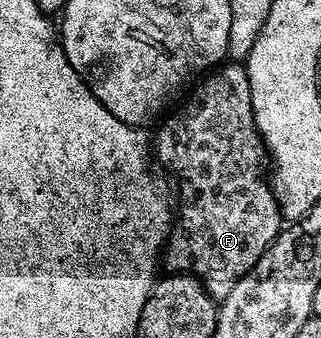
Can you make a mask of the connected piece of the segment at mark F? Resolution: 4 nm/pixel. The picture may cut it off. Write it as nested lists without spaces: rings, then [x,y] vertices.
[[[222,64],[213,72],[207,73],[205,77],[197,83],[198,87],[185,95],[186,103],[163,124],[158,130],[158,135],[152,138],[152,154],[158,162],[178,181],[178,202],[176,198],[176,217],[172,222],[170,236],[166,240],[165,247],[160,255],[160,262],[167,271],[185,272],[194,275],[202,282],[202,287],[209,292],[211,298],[221,300],[232,292],[232,288],[254,265],[264,256],[264,252],[274,243],[284,226],[284,215],[278,208],[278,200],[274,196],[271,183],[262,175],[262,161],[267,161],[268,151],[263,143],[262,137],[258,135],[258,130],[254,127],[254,113],[252,112],[252,94],[246,76],[246,67],[242,64]]]

